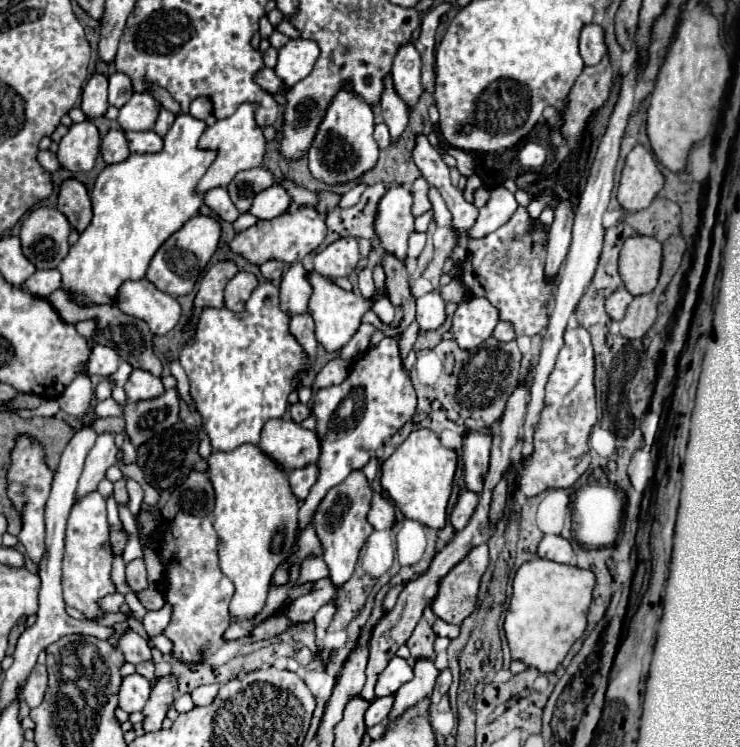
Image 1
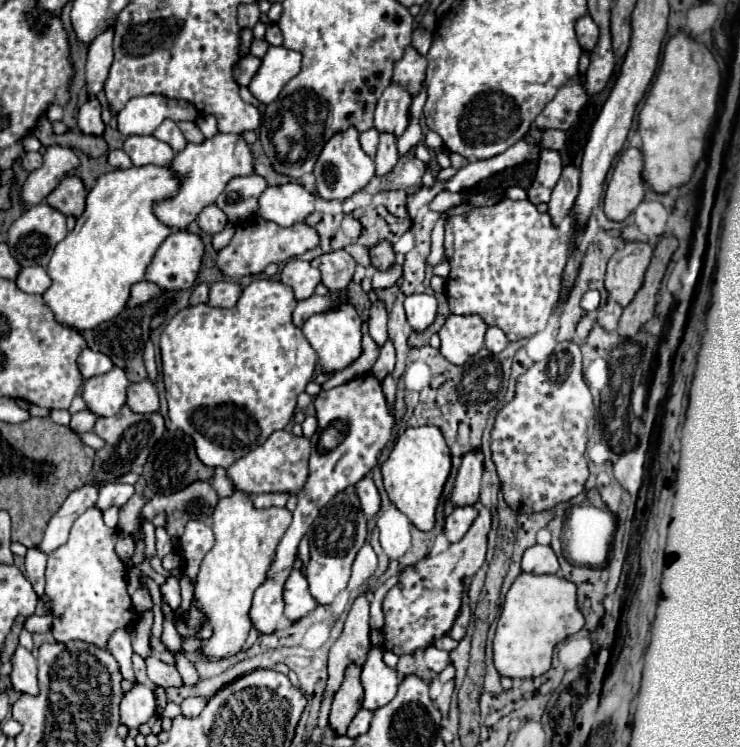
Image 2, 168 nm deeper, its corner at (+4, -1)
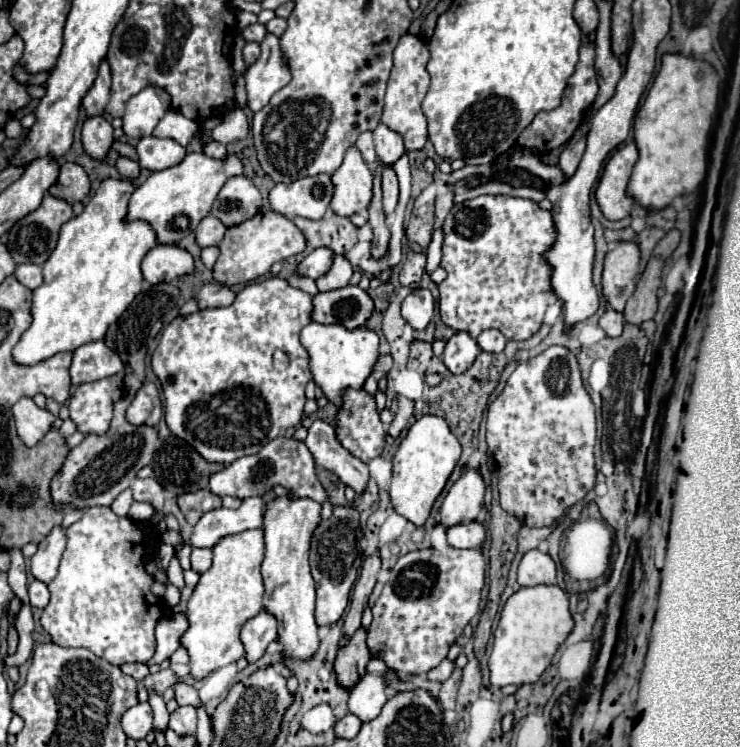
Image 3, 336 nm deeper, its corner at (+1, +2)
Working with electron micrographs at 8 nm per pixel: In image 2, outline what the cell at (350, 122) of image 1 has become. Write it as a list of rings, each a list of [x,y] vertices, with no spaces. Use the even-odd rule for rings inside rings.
[[[350,127],[344,133],[336,133],[324,145],[314,167],[314,175],[316,175],[316,193],[326,201],[332,201],[332,199],[344,201],[370,183],[370,179],[374,177],[374,159],[362,151],[358,141],[358,131],[354,127]]]

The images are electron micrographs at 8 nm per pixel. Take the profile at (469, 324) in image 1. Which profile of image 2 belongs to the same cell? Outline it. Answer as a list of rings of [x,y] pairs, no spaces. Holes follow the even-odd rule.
[[[450,315],[440,329],[440,353],[452,365],[464,365],[472,355],[476,355],[484,345],[486,323],[478,315],[460,317]]]

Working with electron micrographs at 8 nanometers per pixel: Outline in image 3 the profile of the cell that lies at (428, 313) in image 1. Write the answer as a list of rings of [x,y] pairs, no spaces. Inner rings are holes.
[[[415,288],[401,306],[403,318],[415,328],[415,330],[425,330],[425,326],[431,322],[435,312],[435,298],[429,290]]]

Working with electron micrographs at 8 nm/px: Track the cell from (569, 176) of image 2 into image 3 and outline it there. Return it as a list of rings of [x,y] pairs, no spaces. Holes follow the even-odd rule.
[[[583,122],[583,124],[577,128],[577,132],[573,134],[571,142],[567,144],[567,148],[561,152],[559,168],[563,170],[565,180],[569,180],[569,178],[575,174],[575,170],[577,170],[577,166],[579,166],[579,162],[581,162],[581,156],[583,156],[583,150],[585,150],[587,130],[589,130],[589,124]]]

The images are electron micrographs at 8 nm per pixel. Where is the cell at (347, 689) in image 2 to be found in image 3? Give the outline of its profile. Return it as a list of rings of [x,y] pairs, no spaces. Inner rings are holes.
[[[359,628],[355,632],[355,638],[347,646],[341,646],[337,660],[335,660],[335,674],[337,684],[345,690],[353,690],[357,682],[365,676],[367,662],[371,660],[371,652],[367,648],[367,632]]]

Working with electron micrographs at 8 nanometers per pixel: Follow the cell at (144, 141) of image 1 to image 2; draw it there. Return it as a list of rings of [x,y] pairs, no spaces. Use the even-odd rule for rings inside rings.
[[[152,135],[128,137],[126,143],[124,143],[124,151],[130,155],[134,167],[140,167],[140,165],[164,167],[176,155],[174,149],[168,143],[164,143],[164,141],[160,141],[160,139],[152,137]]]

